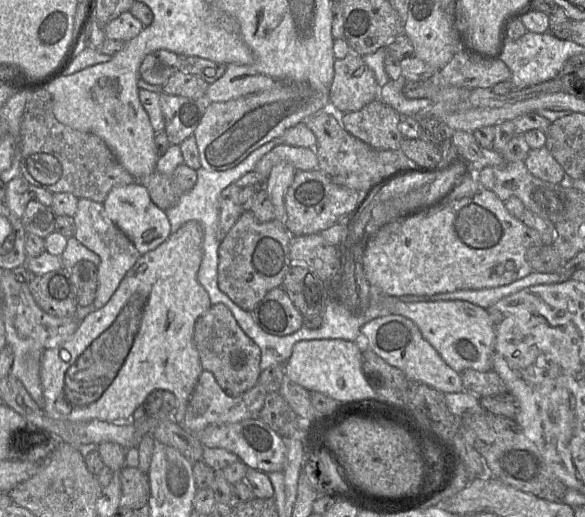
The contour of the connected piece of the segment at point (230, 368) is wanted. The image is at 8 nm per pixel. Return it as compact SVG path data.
M212 304L196 319L193 341L203 370L214 375L216 382L227 395L240 396L258 382L260 348L244 333L224 304Z

